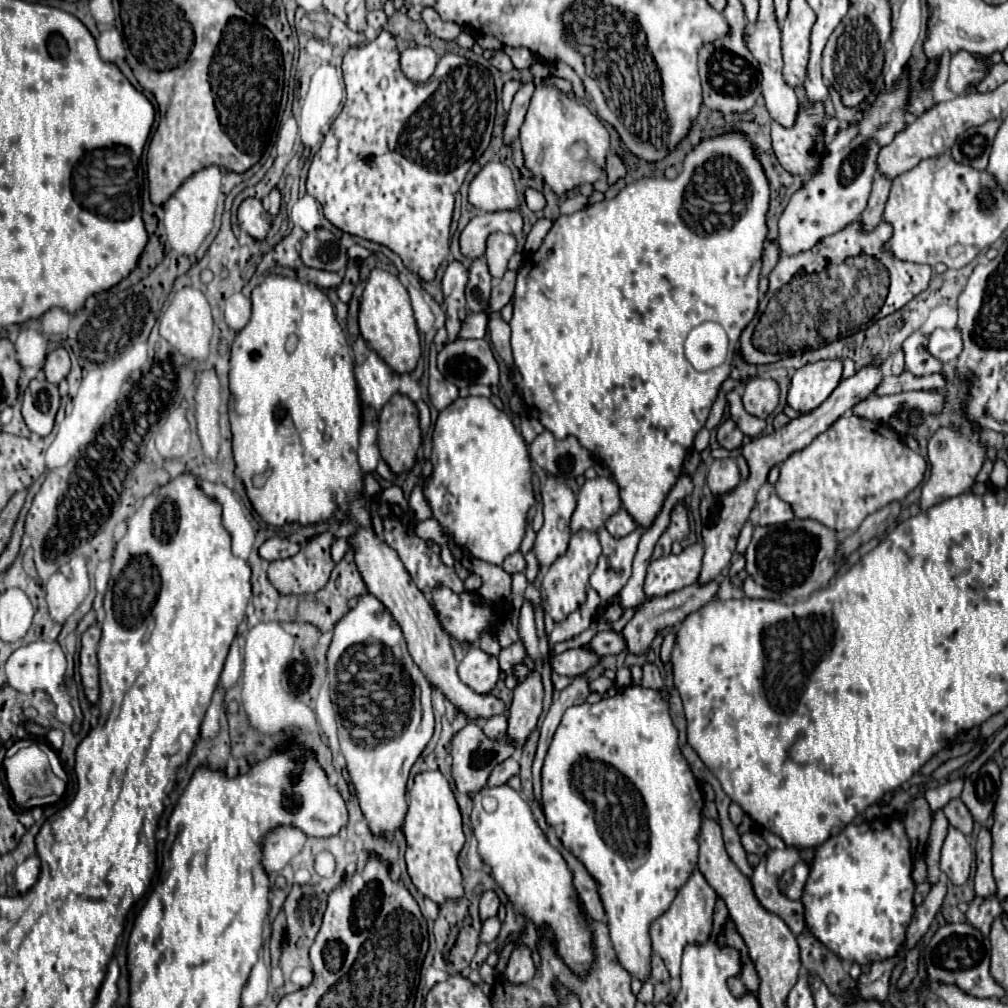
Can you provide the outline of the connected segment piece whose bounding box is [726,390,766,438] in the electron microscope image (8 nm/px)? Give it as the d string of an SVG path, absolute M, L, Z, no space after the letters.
M730 390L726 394L726 400L728 400L728 406L730 406L730 418L736 422L736 426L750 438L760 436L760 432L766 428L766 420L764 418L756 418L756 416L752 416L752 414L748 414L744 410L738 390Z

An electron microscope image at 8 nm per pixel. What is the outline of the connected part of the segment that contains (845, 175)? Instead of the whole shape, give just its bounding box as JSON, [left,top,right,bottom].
[776,74,908,254]

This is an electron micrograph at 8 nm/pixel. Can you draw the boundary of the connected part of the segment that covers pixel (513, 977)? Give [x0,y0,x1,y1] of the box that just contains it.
[502,946,536,984]

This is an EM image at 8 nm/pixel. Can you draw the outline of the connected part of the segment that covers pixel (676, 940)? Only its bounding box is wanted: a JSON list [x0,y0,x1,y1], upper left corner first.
[650,870,716,976]

